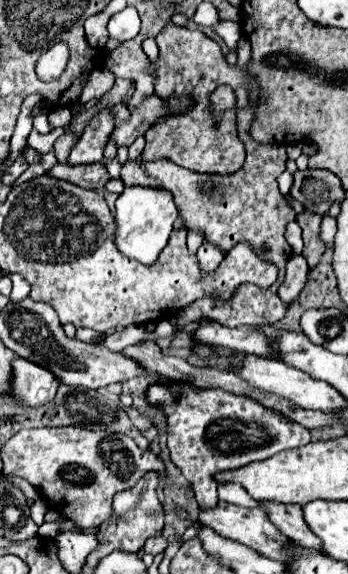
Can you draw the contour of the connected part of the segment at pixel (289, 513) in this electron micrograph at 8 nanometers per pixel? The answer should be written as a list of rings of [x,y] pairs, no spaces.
[[[262,503],[262,509],[266,509],[272,515],[272,521],[284,535],[288,535],[292,541],[300,543],[302,547],[314,549],[318,553],[324,553],[322,541],[316,539],[316,535],[310,531],[310,527],[304,521],[304,513],[300,505],[282,505],[282,503]]]

